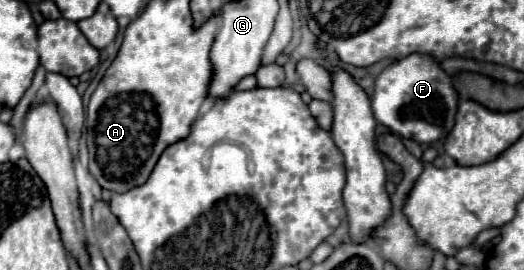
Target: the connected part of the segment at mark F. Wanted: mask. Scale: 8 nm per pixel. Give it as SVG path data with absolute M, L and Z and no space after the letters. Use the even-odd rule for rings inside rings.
M413 53L395 61L377 77L371 105L377 121L395 135L417 143L433 143L445 139L453 129L457 99L459 97L451 85L451 77L433 61L433 57Z

